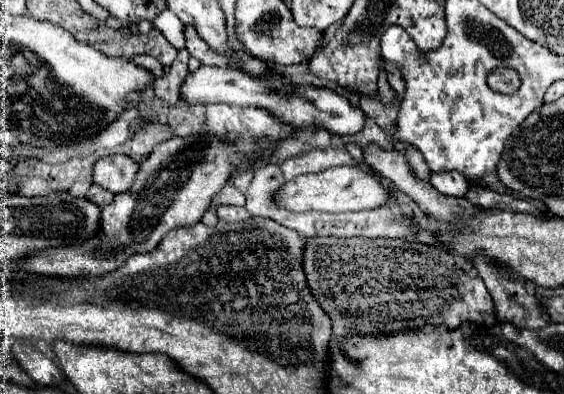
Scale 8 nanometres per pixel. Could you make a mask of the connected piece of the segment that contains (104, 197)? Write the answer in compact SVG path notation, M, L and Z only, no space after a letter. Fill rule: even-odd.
M92 185L92 187L88 189L86 197L88 197L92 203L96 203L98 207L102 207L102 205L108 205L108 203L112 203L112 199L114 199L114 193L110 193L110 191L106 191L106 189L98 187L98 185Z

